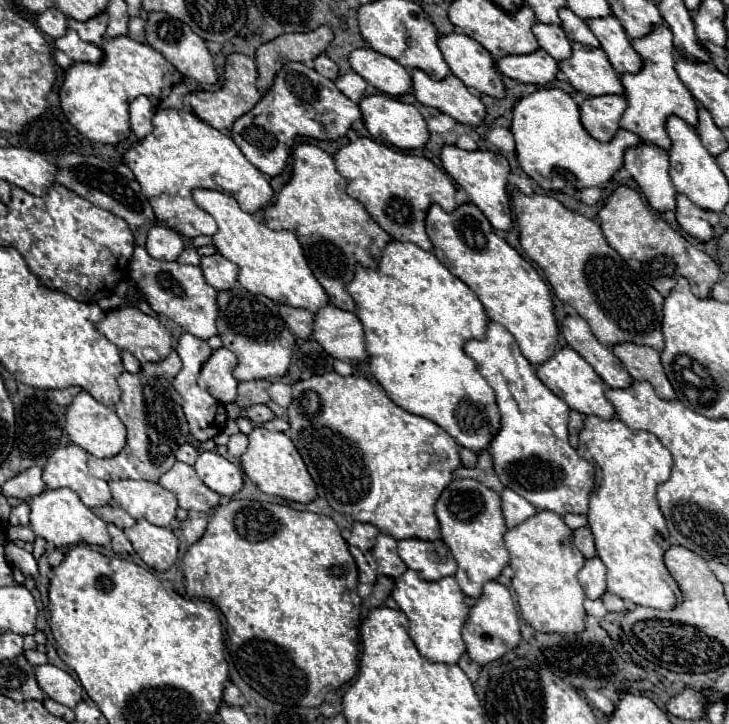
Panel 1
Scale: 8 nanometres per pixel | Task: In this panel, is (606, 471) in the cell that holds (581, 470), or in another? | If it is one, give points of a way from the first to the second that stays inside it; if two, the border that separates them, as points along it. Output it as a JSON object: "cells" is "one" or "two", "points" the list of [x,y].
{"cells":"two","points":[[576,449],[577,453],[585,461],[589,461],[596,471],[595,486],[589,497],[588,513],[586,516]]}

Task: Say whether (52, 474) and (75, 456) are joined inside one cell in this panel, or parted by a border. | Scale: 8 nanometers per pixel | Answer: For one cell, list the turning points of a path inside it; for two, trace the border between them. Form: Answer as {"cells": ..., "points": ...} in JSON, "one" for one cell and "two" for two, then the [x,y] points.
{"cells":"one","points":[[65,467]]}

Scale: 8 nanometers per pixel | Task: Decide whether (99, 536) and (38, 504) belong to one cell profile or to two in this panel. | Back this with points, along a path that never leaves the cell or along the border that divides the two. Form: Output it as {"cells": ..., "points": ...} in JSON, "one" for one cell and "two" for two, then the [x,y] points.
{"cells":"one","points":[[80,526]]}

